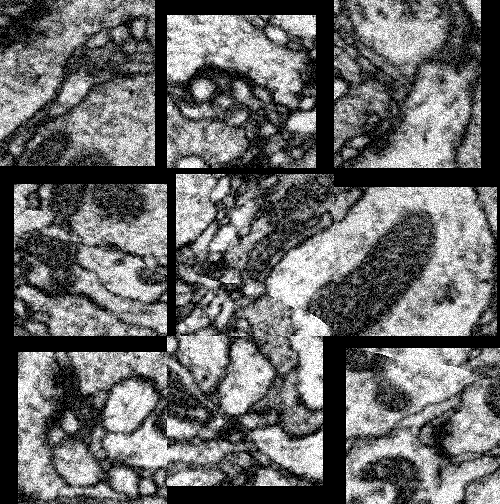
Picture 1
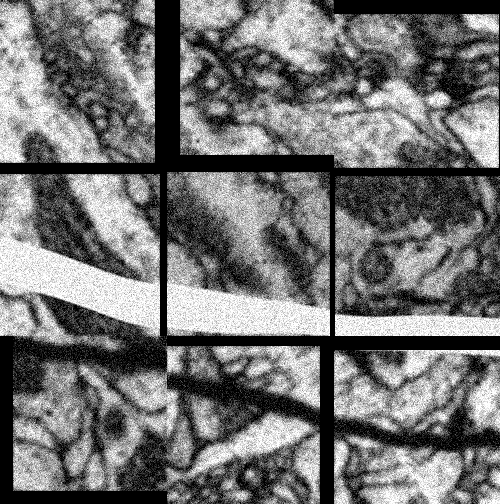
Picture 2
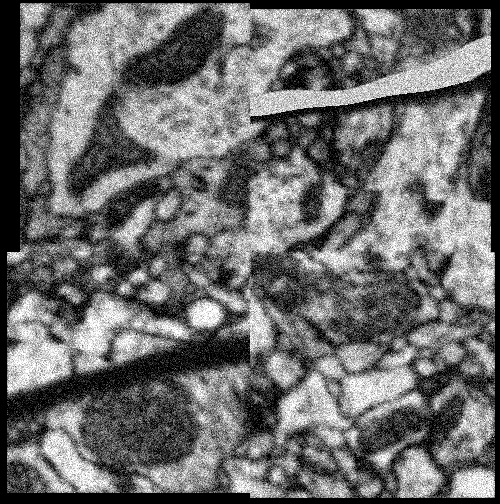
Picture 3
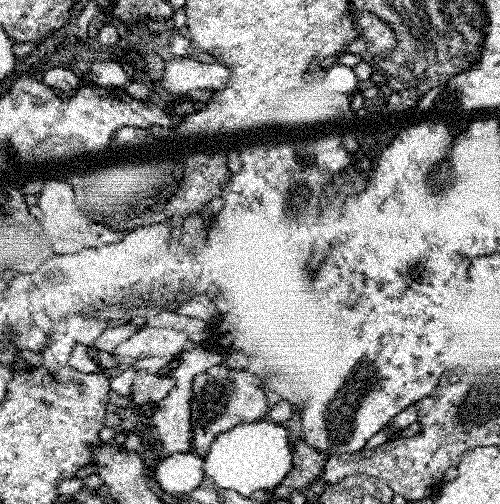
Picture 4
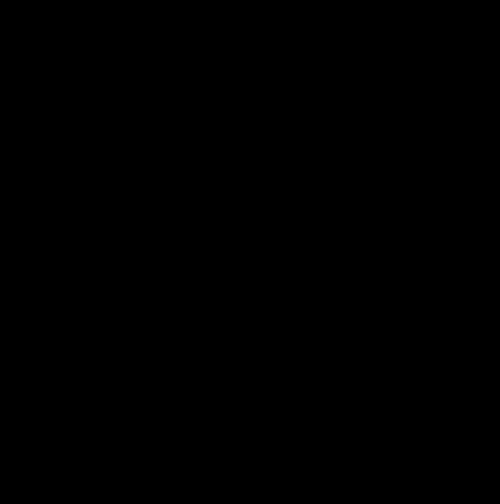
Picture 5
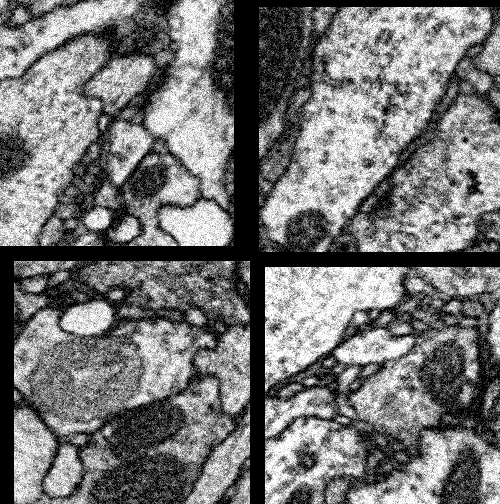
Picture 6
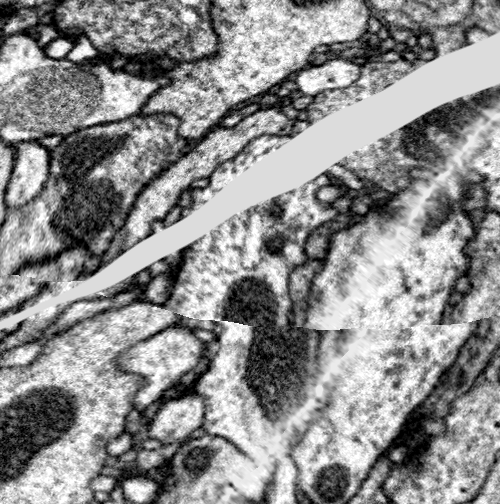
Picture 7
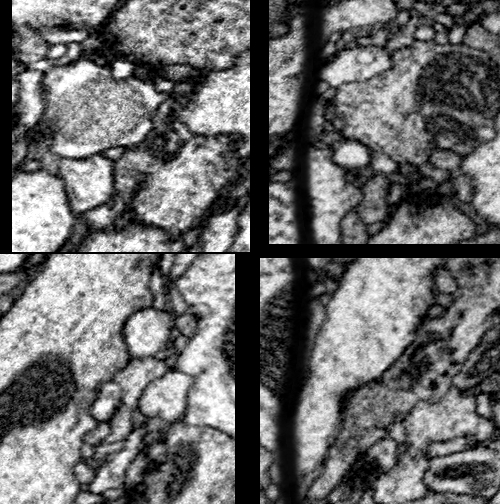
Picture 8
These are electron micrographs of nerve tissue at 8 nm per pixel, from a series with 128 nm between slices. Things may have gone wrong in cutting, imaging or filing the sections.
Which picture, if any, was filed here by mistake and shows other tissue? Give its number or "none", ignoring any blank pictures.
none

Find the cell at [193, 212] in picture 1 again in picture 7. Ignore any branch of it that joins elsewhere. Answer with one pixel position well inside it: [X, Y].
[94, 177]

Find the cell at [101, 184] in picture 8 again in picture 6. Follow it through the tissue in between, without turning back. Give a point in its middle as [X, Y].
[68, 469]

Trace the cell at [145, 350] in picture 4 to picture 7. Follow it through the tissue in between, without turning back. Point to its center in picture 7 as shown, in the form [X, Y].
[172, 354]

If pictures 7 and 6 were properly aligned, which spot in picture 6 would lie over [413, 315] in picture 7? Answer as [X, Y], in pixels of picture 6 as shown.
[420, 70]

